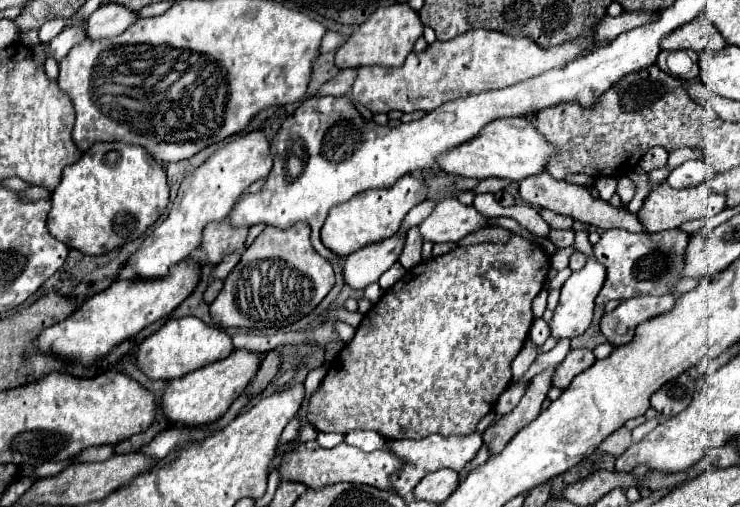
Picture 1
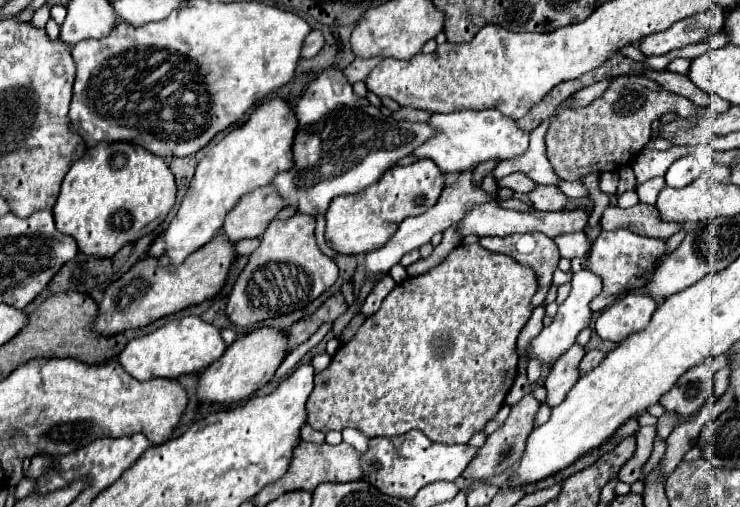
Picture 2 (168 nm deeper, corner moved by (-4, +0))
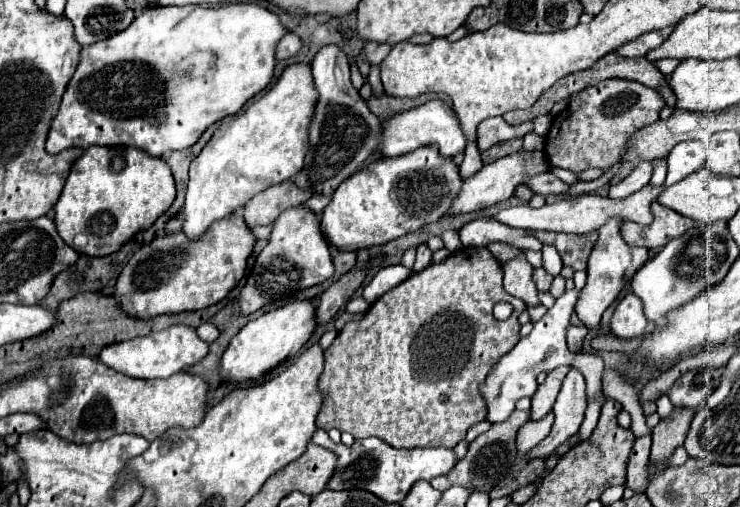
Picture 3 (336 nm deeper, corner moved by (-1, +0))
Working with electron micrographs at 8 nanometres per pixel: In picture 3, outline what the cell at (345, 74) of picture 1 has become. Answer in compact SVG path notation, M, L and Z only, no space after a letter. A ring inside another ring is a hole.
M367 43L365 45L365 55L367 55L367 61L369 61L369 65L379 65L385 57L387 57L387 53L391 51L391 47L389 45L385 45L385 43Z

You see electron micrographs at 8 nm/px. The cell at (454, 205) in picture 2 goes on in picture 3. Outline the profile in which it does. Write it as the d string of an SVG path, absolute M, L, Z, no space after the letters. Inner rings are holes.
M517 151L515 155L507 155L507 157L501 157L489 165L483 165L483 169L479 173L475 173L471 179L463 181L461 193L453 201L453 205L445 217L471 213L471 211L479 211L485 207L499 205L499 203L507 201L509 197L513 197L517 185L521 185L525 179L529 179L533 175L541 175L545 171L549 171L549 161L545 159L543 151L531 151L531 155L529 155L529 151Z

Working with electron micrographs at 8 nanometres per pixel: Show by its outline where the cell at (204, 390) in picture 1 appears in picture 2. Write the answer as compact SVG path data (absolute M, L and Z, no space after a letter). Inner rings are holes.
M262 327L240 337L226 349L224 357L218 363L212 363L198 375L198 385L196 385L198 401L218 403L218 405L232 405L246 401L252 393L256 393L270 381L270 377L286 357L286 347L288 343L284 331L270 327Z

